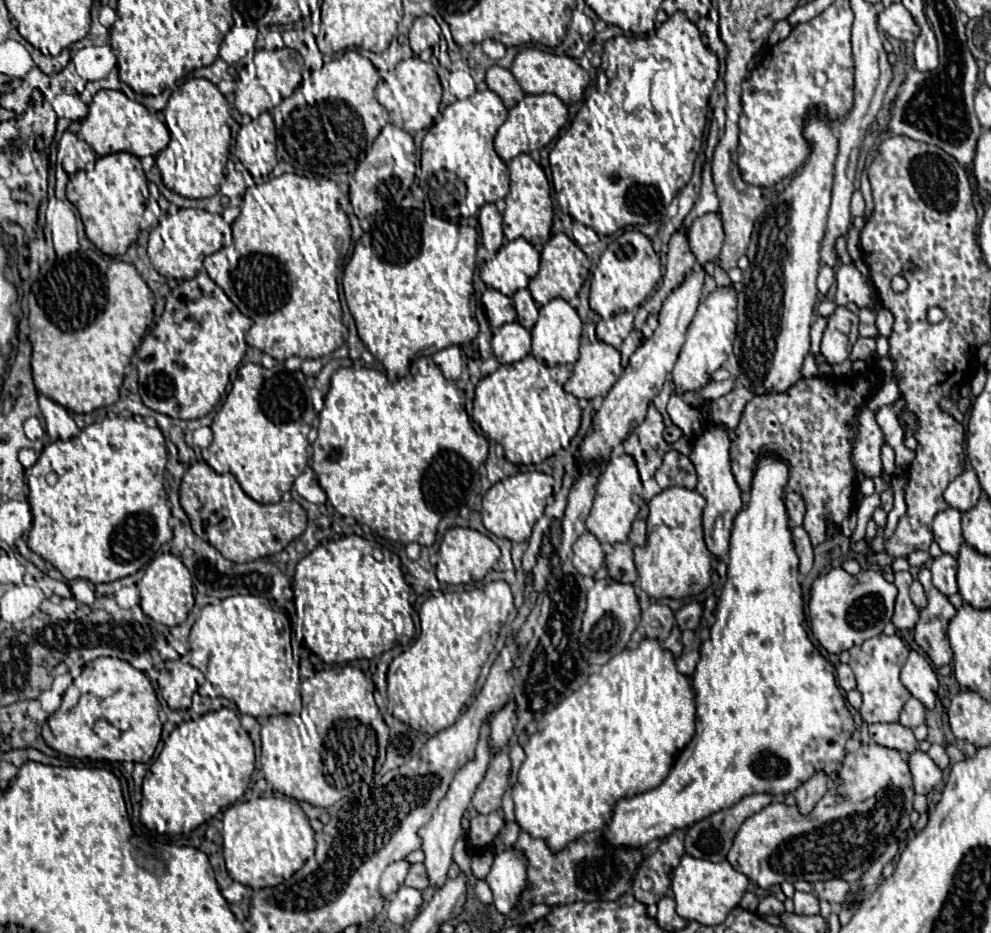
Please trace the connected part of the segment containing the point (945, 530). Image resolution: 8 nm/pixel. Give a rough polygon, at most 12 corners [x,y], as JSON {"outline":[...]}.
{"outline":[[937,512],[933,536],[945,554],[963,544],[961,512]]}

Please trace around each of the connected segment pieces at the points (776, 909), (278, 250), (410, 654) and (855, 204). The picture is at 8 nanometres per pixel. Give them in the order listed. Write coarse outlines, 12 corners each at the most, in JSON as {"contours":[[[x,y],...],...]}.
{"contours":[[[775,896],[759,902],[761,914],[783,914],[785,906]],[[337,183],[245,192],[203,260],[277,360],[345,343]],[[505,580],[431,596],[391,714],[455,724],[511,610]],[[859,190],[853,192],[851,212],[855,218],[865,214],[865,200]]]}

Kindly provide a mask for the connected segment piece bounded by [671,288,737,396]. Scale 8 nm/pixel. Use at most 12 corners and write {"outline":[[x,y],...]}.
{"outline":[[735,290],[697,308],[671,372],[675,392],[699,392],[735,340]]}

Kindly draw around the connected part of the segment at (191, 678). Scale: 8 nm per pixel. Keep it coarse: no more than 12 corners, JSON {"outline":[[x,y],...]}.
{"outline":[[167,660],[157,680],[173,710],[189,708],[203,673]]}

